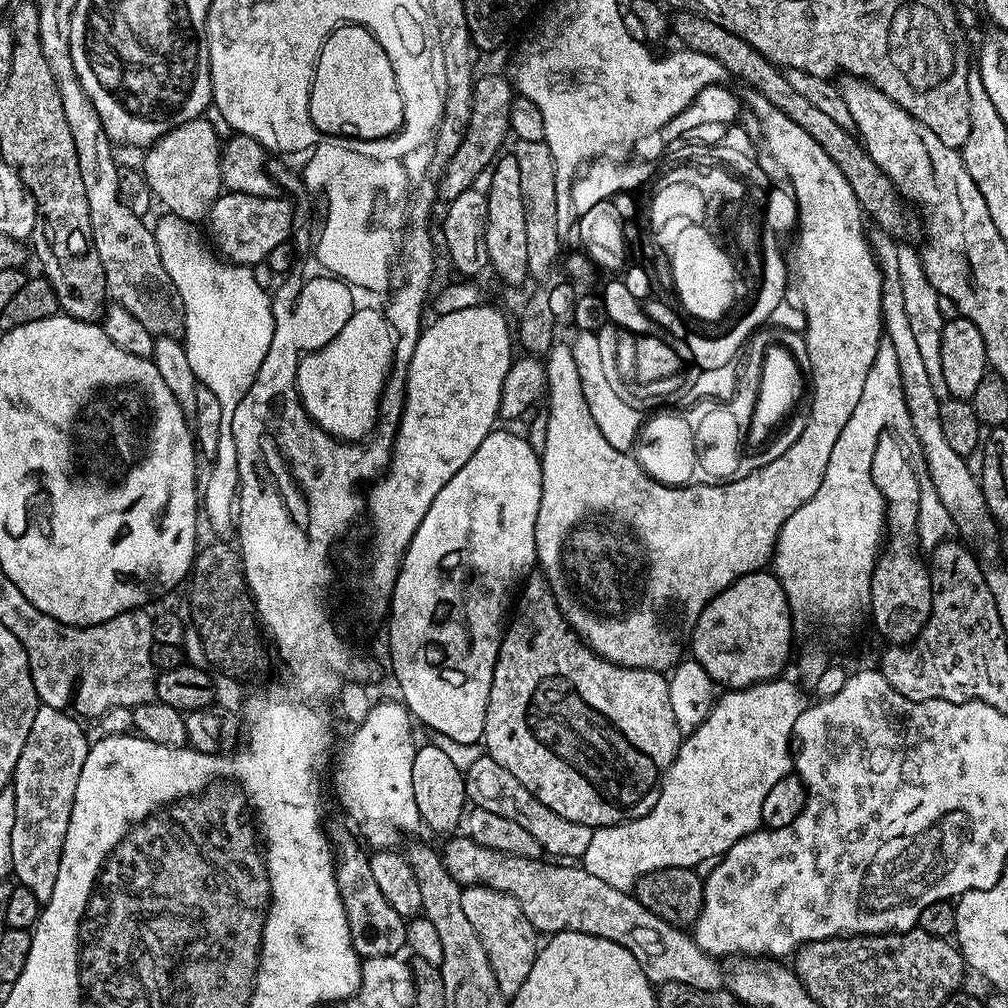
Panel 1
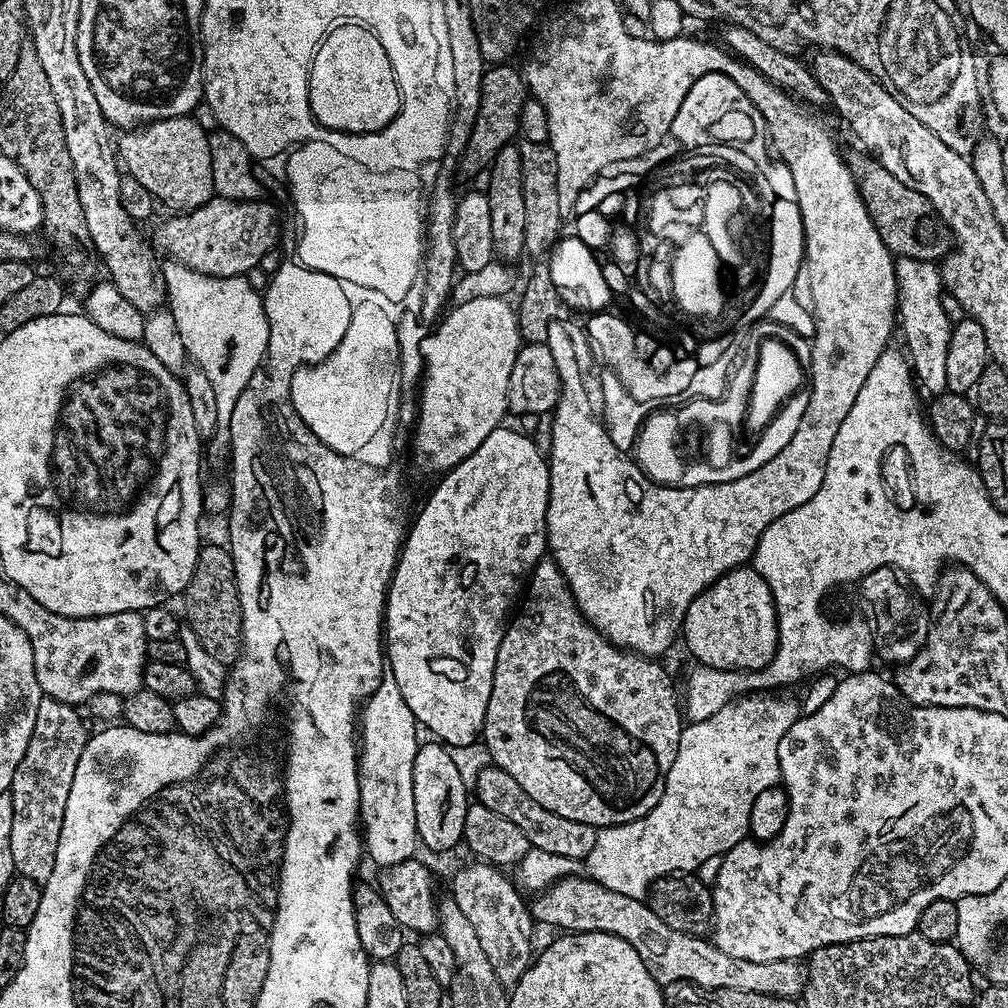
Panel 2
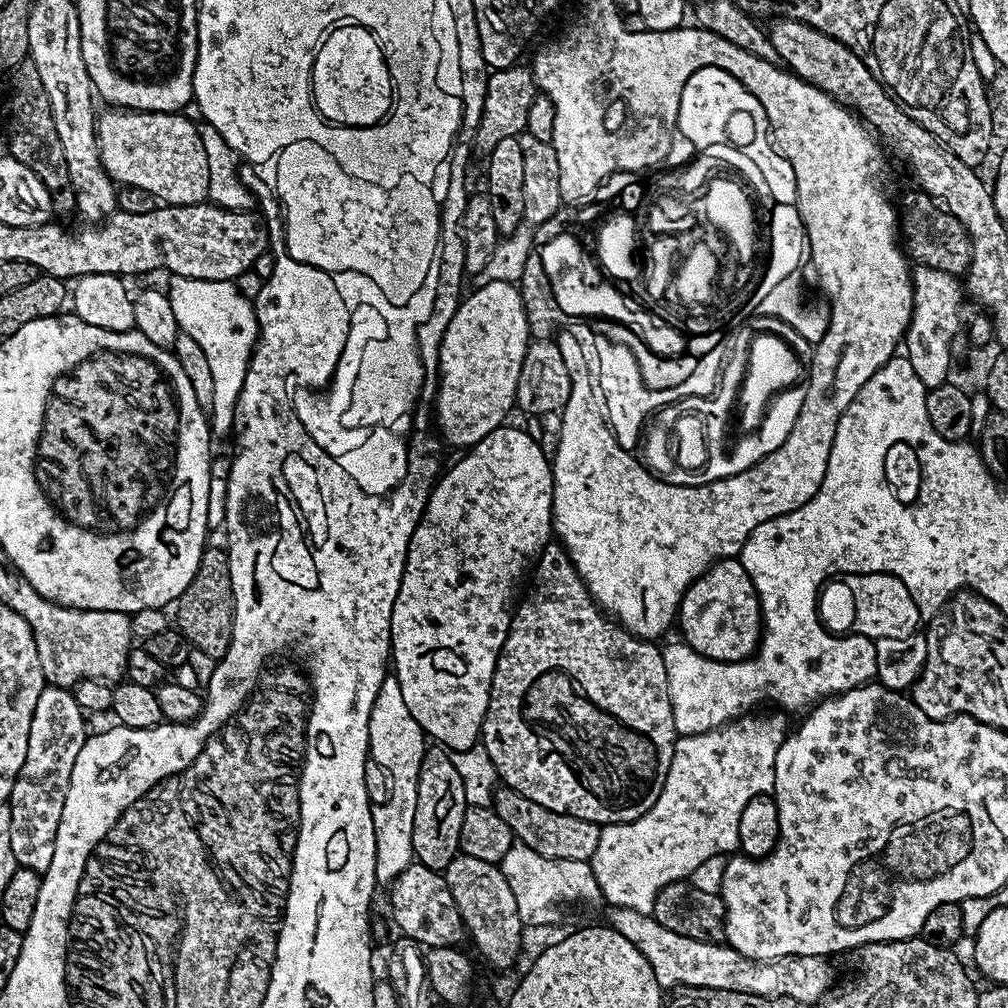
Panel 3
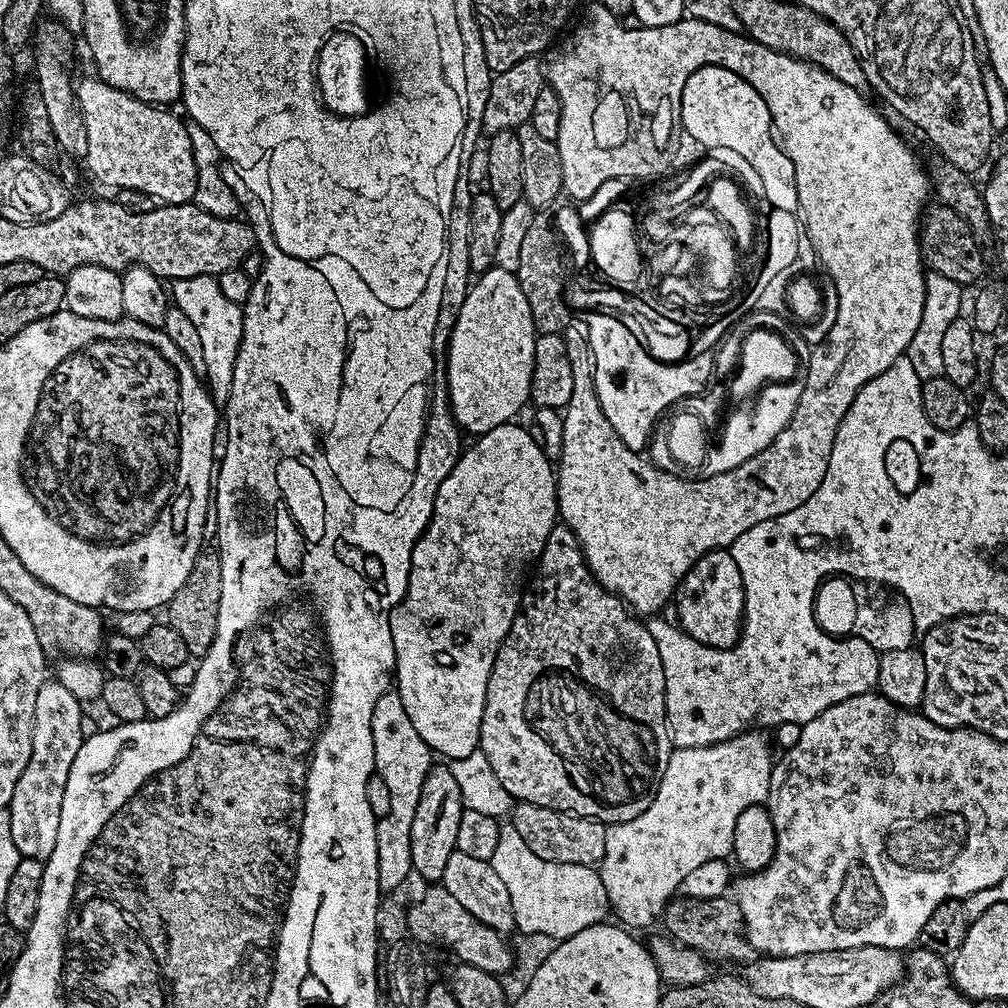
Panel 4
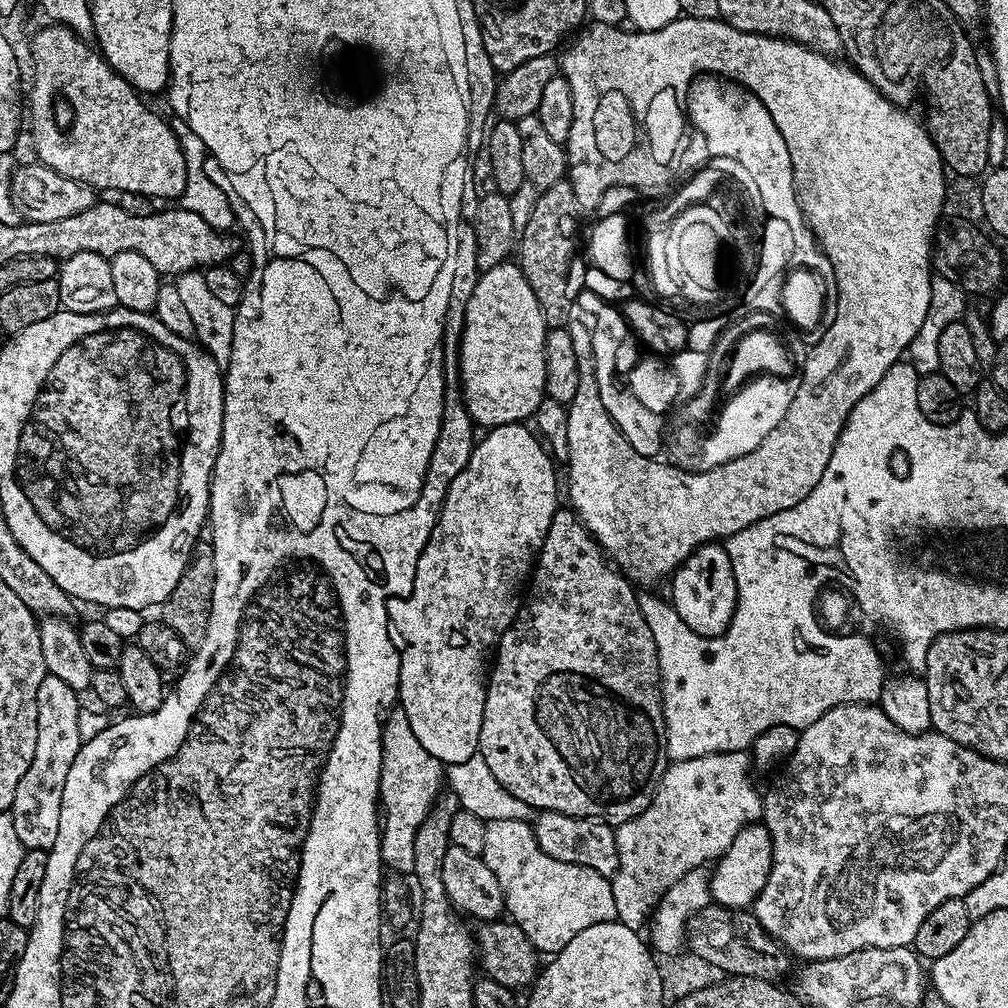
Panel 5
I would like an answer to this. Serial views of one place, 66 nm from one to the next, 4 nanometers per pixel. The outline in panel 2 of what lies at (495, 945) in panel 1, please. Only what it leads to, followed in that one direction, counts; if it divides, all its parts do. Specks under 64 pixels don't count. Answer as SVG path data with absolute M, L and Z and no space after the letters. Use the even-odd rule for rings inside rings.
M485 862L472 863L457 870L452 880L450 898L458 902L458 910L462 910L470 926L474 926L478 943L482 945L494 974L498 974L498 982L513 986L533 964L532 914L526 900L524 904L521 889L511 879L508 881L499 867Z

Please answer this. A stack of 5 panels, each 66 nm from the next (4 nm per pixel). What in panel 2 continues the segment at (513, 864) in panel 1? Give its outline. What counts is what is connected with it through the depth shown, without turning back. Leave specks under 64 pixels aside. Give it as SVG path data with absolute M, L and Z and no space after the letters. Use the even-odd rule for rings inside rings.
M584 874L561 878L541 891L533 900L536 901L531 901L530 911L537 925L549 924L552 928L562 928L558 930L565 933L601 931L602 934L617 935L638 952L642 962L646 964L646 969L661 986L683 981L685 984L695 984L697 988L725 988L785 998L799 997L806 987L806 968L801 961L779 960L773 964L763 964L746 962L746 958L730 958L730 954L722 954L722 950L718 950L718 946L713 944L711 939L670 930L670 926L666 926L666 922L662 922L662 918L658 918L658 914L654 914L654 910L644 900L626 898L626 894L614 894L614 890L606 890L606 886Z

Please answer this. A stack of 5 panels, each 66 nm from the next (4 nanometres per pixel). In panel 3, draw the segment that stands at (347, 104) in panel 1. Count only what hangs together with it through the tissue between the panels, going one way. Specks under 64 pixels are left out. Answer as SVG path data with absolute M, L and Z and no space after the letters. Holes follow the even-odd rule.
M344 22L325 33L312 64L312 101L327 123L340 127L366 128L388 115L394 104L394 85L384 52L368 28Z

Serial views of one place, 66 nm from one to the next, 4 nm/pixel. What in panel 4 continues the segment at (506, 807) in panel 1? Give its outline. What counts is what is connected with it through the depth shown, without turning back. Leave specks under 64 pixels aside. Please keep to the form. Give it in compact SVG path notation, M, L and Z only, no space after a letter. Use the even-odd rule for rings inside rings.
M517 803L510 813L510 823L520 834L527 846L544 858L547 862L577 863L580 866L599 865L600 859L606 854L606 826L600 820L592 820L588 816L575 816L572 812L555 812L546 806L537 804Z

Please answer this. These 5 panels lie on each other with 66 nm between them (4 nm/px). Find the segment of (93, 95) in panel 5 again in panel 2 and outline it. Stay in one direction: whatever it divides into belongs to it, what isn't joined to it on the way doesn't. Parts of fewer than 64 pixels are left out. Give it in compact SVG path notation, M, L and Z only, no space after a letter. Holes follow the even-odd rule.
M191 115L156 120L125 131L118 140L118 156L127 175L138 178L168 210L191 210L213 199L212 155L208 132Z

